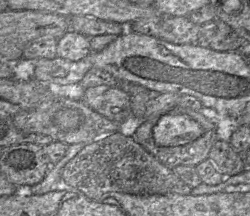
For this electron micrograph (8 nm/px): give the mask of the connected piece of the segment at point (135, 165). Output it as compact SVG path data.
M116 132L84 146L62 169L63 185L71 186L92 199L107 193L133 195L163 195L191 193L192 188L179 179L171 169L160 163L138 144L132 136Z

